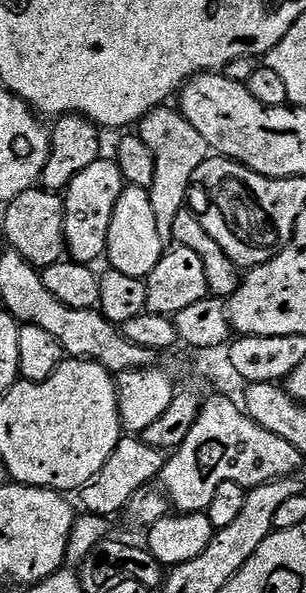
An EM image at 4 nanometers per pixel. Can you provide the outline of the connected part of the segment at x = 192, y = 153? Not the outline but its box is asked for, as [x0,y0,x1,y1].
[139,106,211,242]

